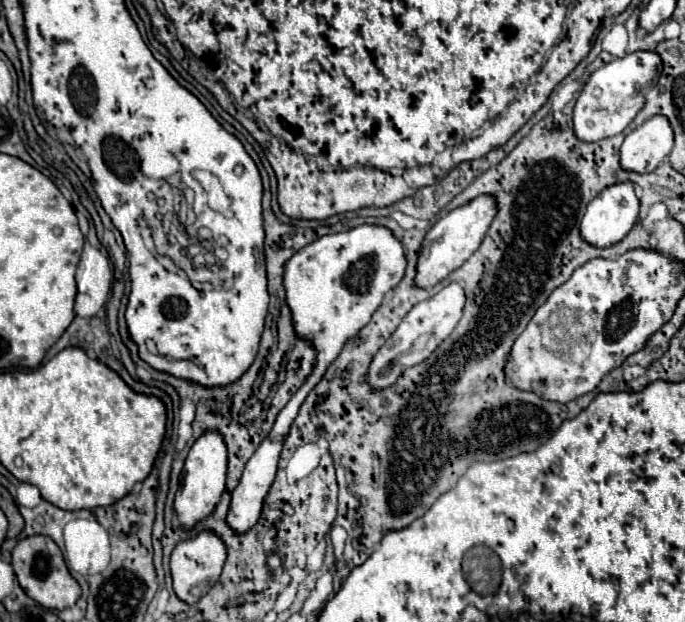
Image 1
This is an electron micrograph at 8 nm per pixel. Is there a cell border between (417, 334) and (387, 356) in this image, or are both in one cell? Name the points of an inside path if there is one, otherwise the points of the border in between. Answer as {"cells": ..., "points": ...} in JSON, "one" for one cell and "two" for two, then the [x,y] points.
{"cells":"one","points":[[403,345]]}

